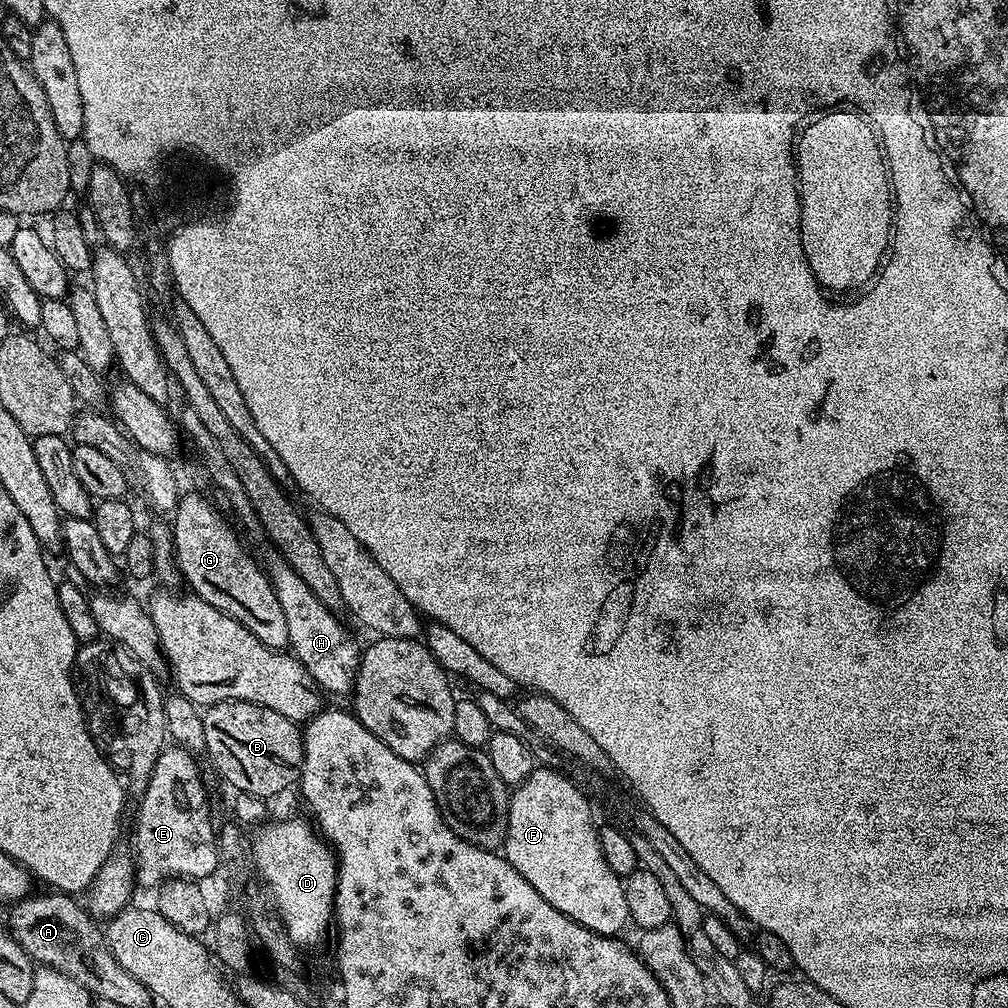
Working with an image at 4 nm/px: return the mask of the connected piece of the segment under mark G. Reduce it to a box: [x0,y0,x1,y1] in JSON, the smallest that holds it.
[170,495,287,649]

